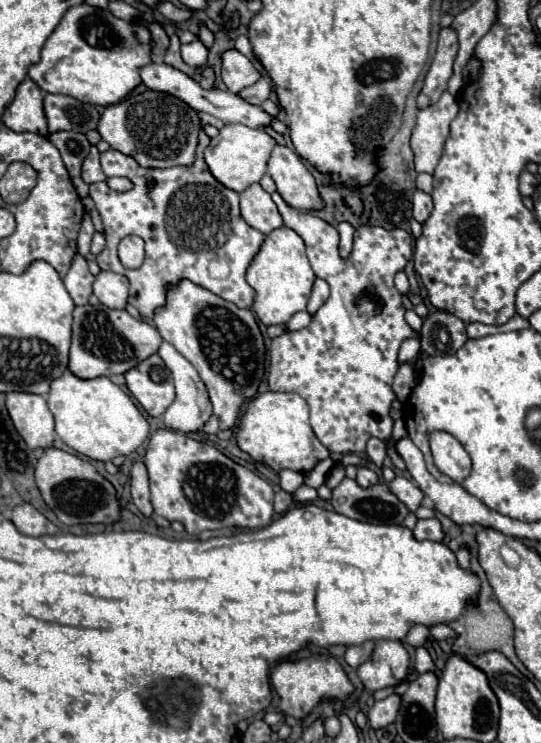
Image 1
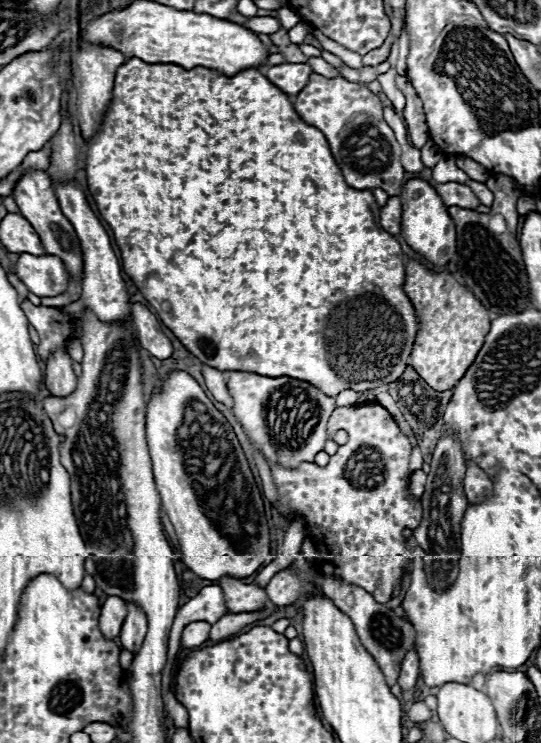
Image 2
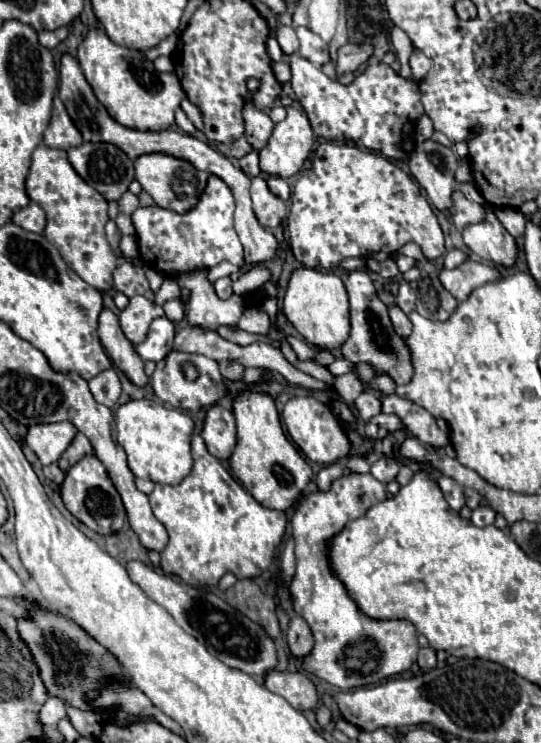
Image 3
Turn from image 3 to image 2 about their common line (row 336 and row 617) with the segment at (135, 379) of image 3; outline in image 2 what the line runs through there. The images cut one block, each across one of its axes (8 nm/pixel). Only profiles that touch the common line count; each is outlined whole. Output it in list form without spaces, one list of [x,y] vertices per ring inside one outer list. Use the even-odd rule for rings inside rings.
[[[108,596],[102,604],[100,614],[100,630],[108,640],[114,640],[120,634],[120,628],[124,624],[124,618],[128,616],[128,604],[126,600],[118,596]]]

